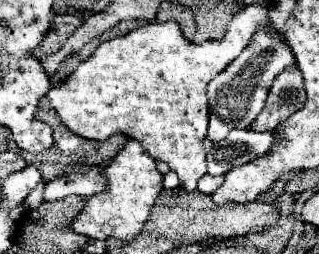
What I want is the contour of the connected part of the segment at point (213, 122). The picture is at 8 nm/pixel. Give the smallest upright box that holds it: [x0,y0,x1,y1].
[207,24,297,142]

